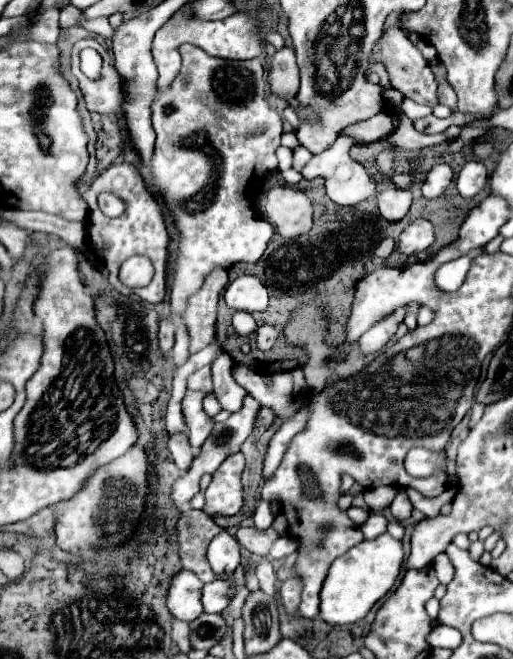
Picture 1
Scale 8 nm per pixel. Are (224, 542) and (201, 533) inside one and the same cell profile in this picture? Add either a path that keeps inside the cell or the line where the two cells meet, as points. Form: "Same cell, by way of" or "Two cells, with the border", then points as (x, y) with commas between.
Two cells, with the border (217, 577), (213, 573), (213, 570), (211, 569), (207, 557), (207, 549), (210, 545), (210, 542), (212, 542), (212, 540), (223, 529)

